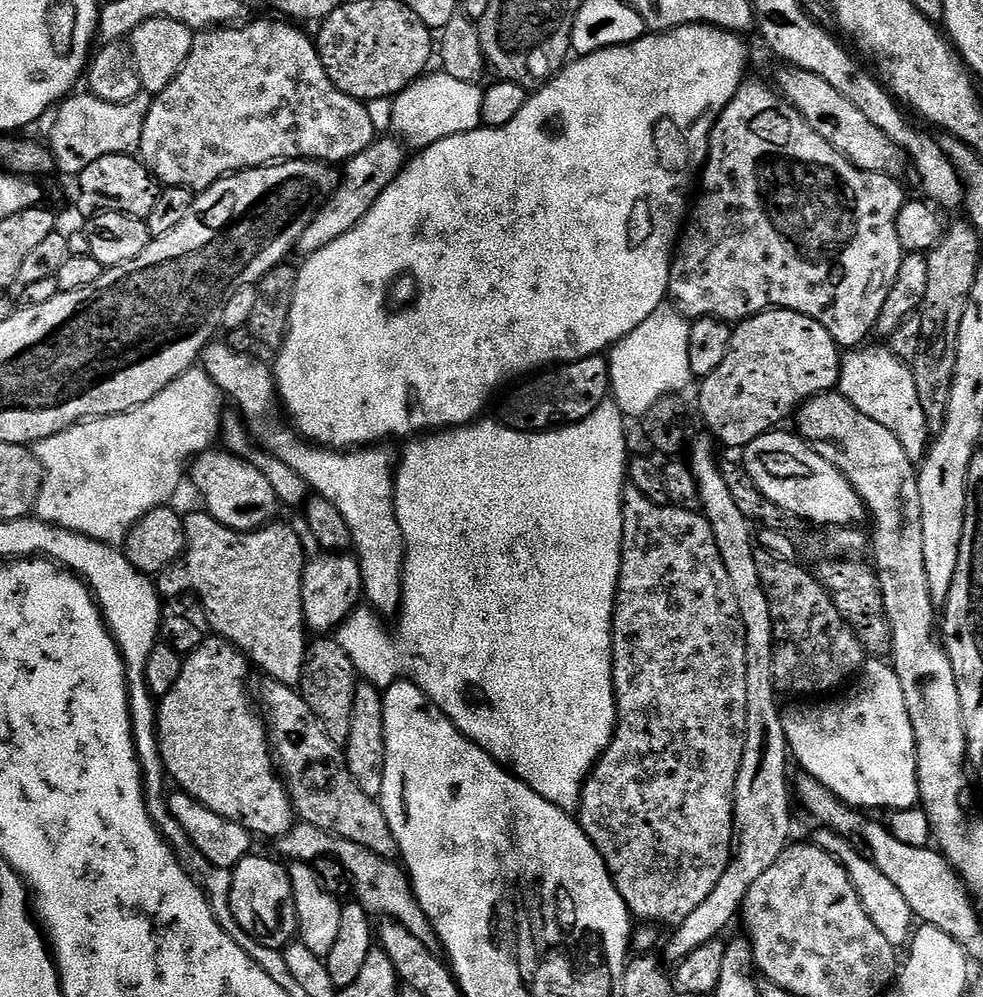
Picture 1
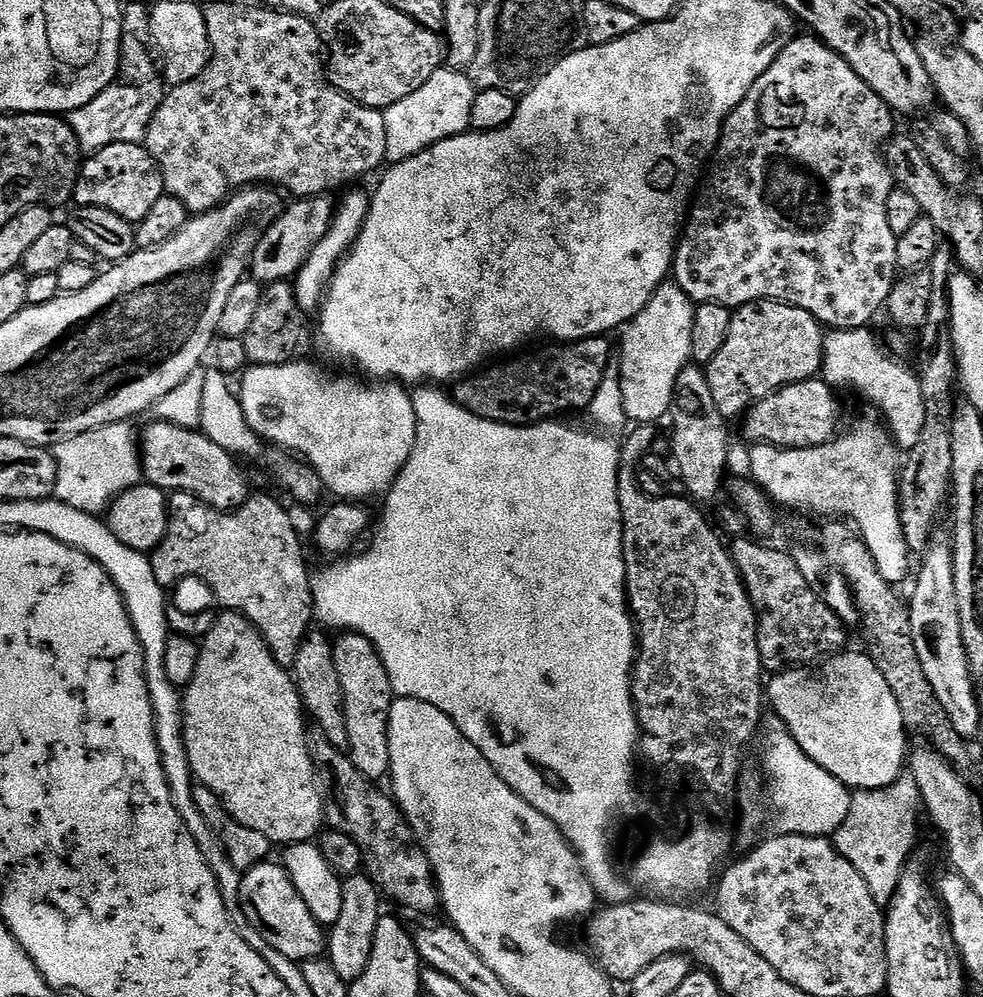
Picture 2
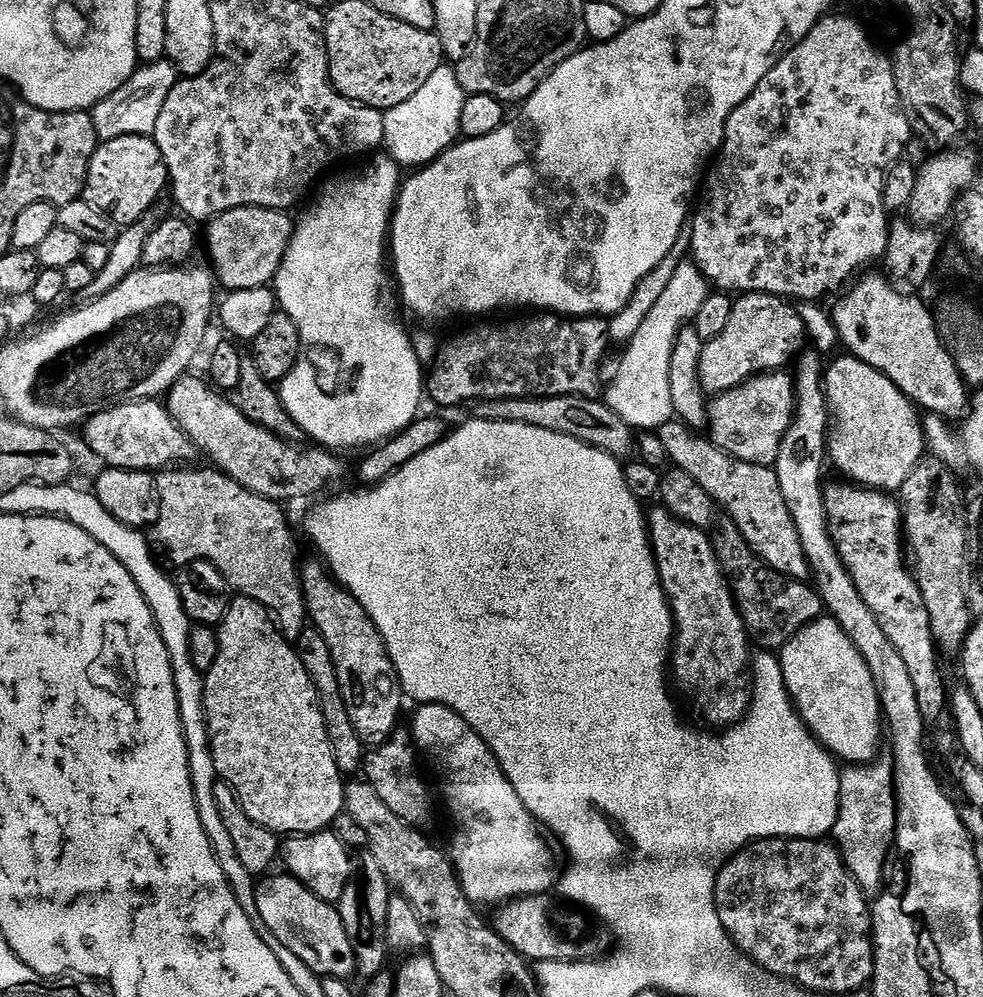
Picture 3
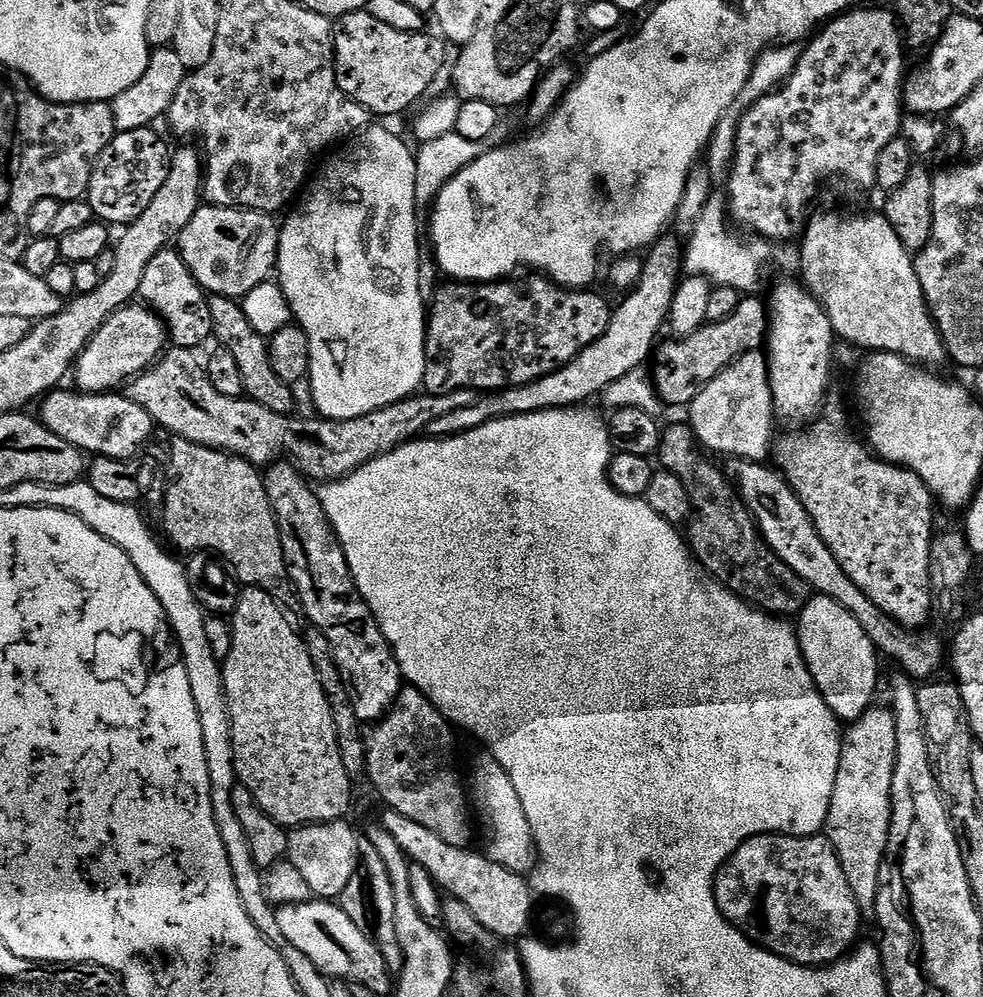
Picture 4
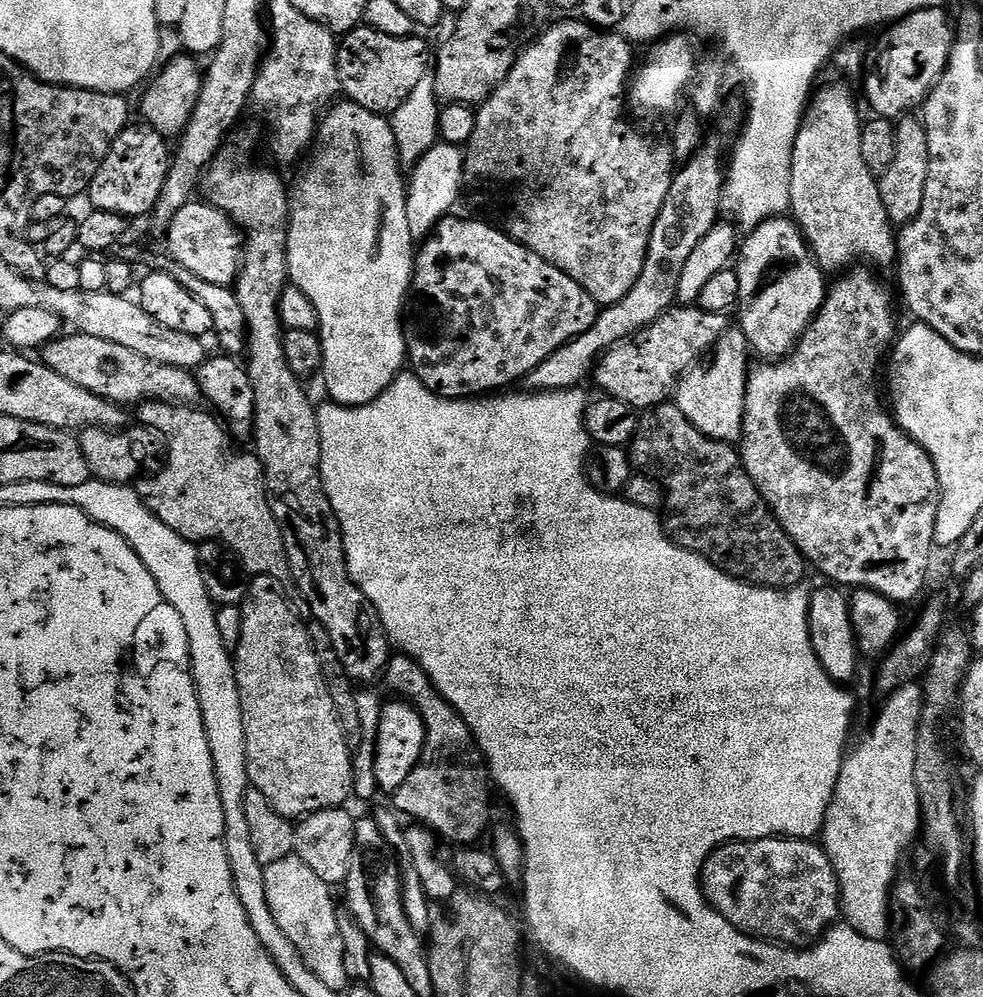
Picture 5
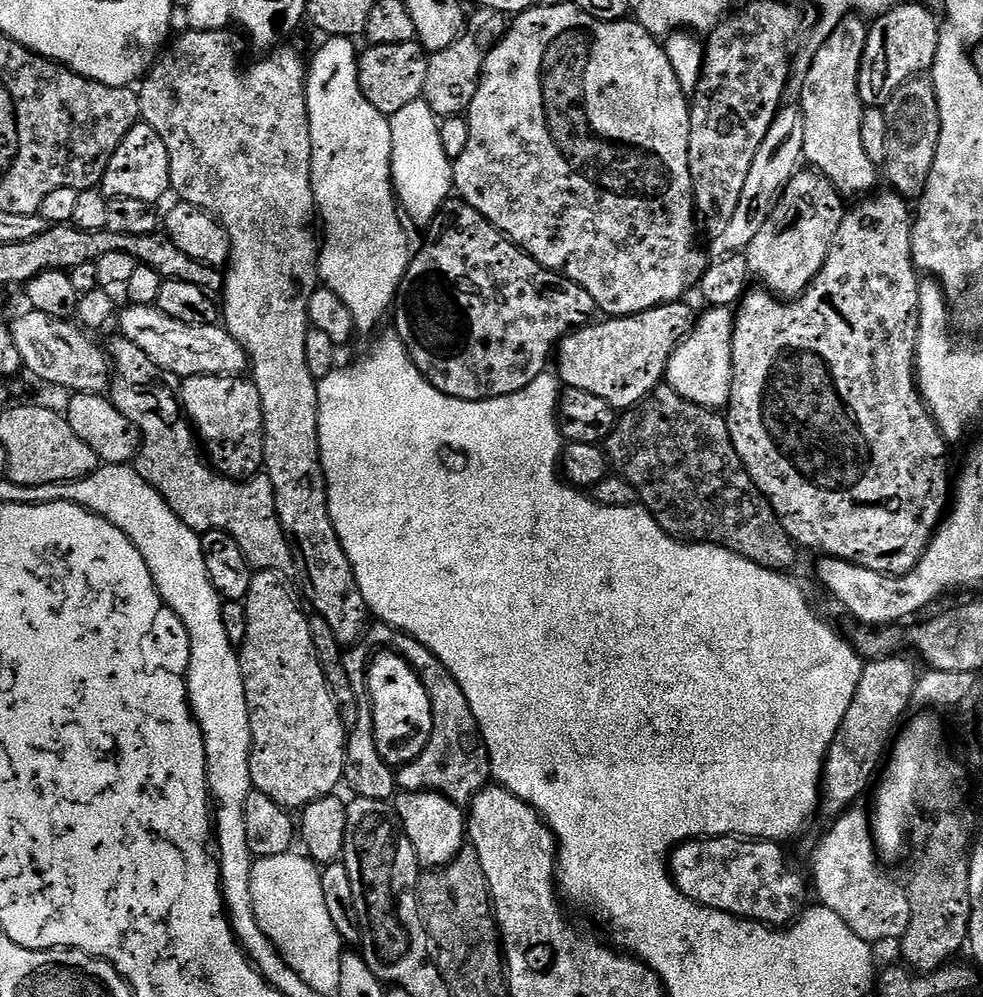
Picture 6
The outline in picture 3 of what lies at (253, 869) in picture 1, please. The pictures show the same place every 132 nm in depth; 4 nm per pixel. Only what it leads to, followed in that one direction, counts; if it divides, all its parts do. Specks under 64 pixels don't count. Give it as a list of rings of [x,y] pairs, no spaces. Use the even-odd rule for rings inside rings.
[[[269,875],[259,881],[254,901],[258,920],[260,915],[259,923],[266,932],[268,927],[267,935],[281,949],[284,947],[286,951],[293,952],[310,971],[317,972],[318,977],[351,981],[356,972],[357,945],[342,922],[339,907],[316,897],[307,885],[293,875],[283,875]]]

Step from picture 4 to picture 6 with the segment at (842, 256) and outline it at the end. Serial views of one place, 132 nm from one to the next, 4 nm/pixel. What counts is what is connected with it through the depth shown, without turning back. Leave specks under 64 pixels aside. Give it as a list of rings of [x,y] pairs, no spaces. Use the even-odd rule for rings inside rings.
[[[853,14],[838,22],[829,36],[823,37],[804,76],[804,89],[798,100],[798,107],[804,112],[804,160],[812,163],[809,165],[844,196],[860,196],[877,187],[877,165],[866,158],[866,149],[862,146],[865,106],[860,101],[860,67],[869,27],[865,17]]]

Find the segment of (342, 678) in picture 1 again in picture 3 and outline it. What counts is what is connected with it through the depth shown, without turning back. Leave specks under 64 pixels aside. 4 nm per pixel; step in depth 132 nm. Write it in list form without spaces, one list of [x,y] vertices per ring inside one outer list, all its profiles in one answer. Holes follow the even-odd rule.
[[[305,627],[303,634],[294,642],[297,654],[300,655],[302,666],[310,674],[310,678],[316,687],[316,693],[320,695],[320,705],[324,711],[326,722],[326,734],[330,746],[334,750],[334,758],[338,762],[341,773],[345,777],[352,778],[356,772],[365,767],[366,746],[362,738],[358,738],[358,730],[354,730],[354,722],[350,722],[350,714],[346,710],[346,702],[342,698],[342,690],[338,686],[338,670],[334,670],[334,654],[330,654],[330,646],[326,646],[326,638],[314,627]]]

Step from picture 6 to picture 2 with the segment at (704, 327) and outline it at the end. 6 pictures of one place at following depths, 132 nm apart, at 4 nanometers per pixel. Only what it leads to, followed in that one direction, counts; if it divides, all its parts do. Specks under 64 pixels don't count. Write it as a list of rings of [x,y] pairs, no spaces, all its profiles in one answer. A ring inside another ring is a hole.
[[[822,378],[780,388],[748,409],[742,420],[744,436],[752,444],[773,444],[779,448],[817,448],[819,444],[828,444],[841,431],[840,400],[835,395],[839,396]]]

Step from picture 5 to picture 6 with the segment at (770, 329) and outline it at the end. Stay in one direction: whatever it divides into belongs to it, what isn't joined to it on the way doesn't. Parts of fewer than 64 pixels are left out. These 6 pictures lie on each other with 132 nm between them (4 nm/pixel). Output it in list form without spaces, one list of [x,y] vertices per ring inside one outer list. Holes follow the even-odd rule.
[[[815,170],[804,171],[797,171],[785,186],[766,226],[746,250],[753,277],[780,298],[798,298],[811,286],[832,251],[838,227],[836,212],[828,205],[828,195],[834,192],[832,185]]]

